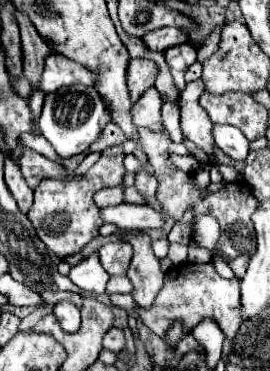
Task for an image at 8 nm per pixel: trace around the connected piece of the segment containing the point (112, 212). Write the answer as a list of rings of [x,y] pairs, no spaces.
[[[119,204],[99,210],[105,224],[115,224],[119,230],[131,228],[161,228],[165,214],[143,204]]]

